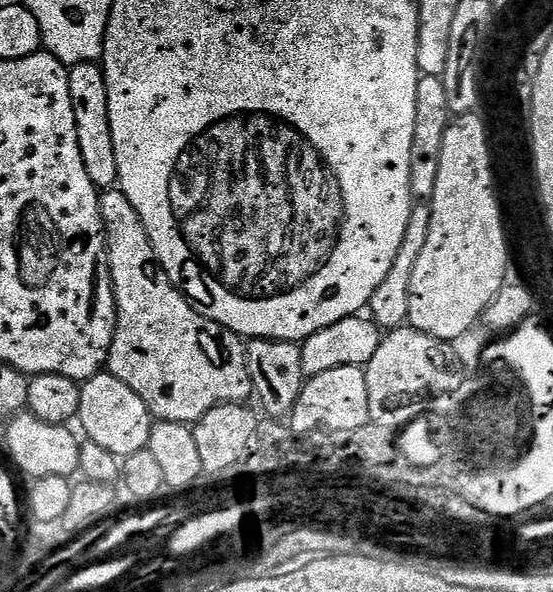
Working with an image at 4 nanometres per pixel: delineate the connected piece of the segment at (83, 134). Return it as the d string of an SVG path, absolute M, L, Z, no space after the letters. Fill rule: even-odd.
M94 62L77 64L68 69L69 92L73 100L73 120L77 124L77 144L81 148L81 160L85 160L85 172L89 172L89 180L97 188L111 188L119 181L117 168L117 152L113 152L113 132L109 124L109 92L105 84L102 65Z

